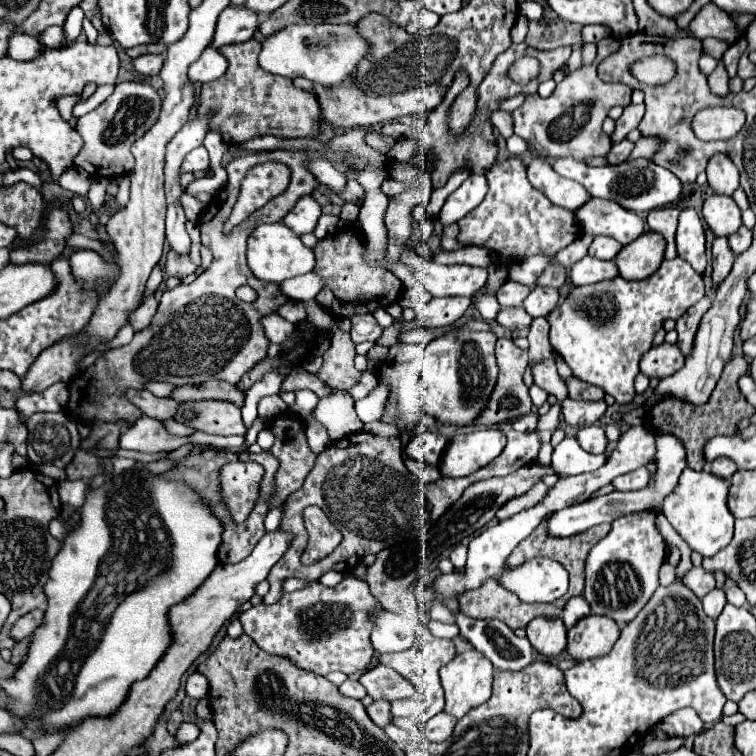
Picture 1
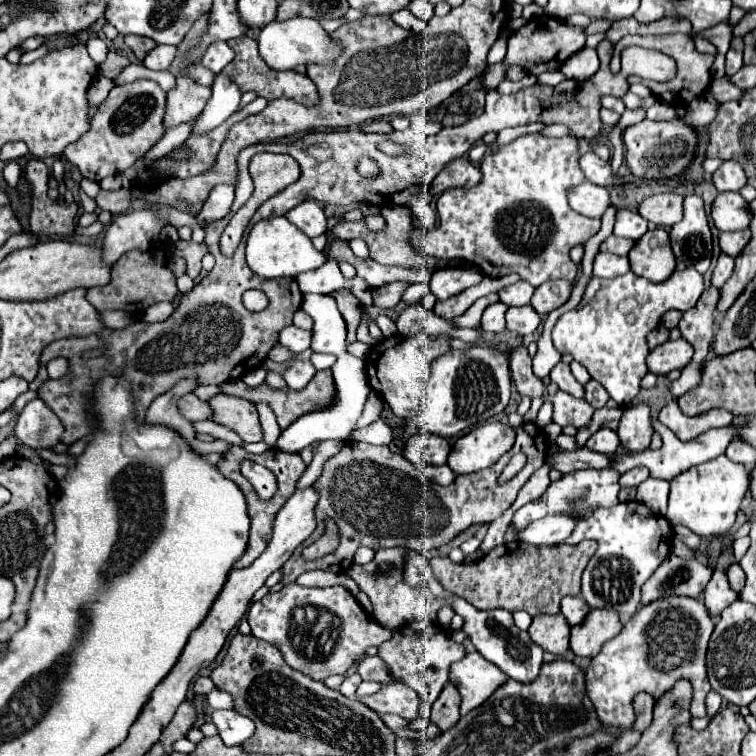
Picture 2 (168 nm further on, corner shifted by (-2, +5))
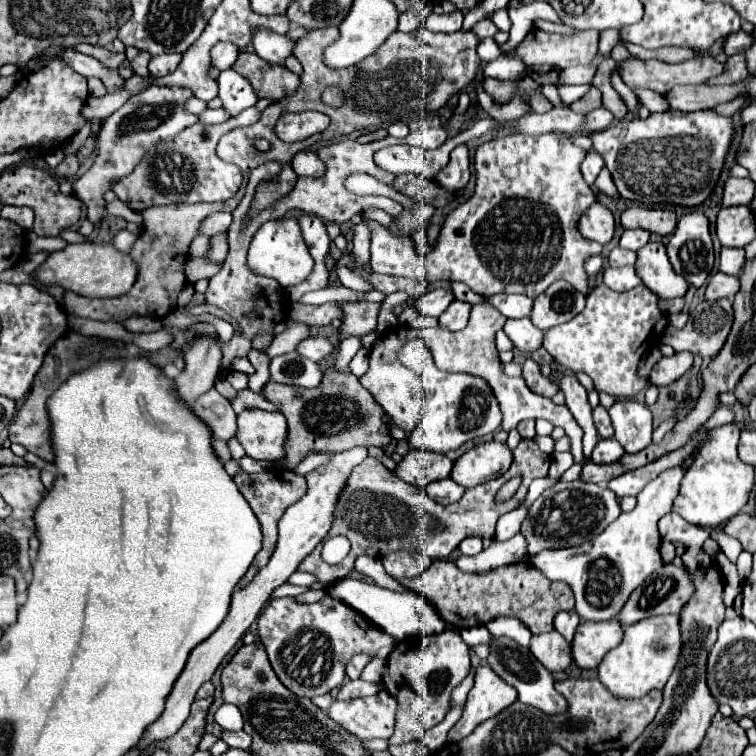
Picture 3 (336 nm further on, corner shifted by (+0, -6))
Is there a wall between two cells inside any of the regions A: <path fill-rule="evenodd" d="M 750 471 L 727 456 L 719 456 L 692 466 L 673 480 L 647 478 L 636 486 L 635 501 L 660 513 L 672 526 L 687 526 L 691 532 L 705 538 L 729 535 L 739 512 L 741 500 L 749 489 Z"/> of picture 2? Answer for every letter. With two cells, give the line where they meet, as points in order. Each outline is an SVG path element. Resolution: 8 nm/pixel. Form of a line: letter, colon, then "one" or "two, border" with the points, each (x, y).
A: two, border (670, 481), (667, 498), (664, 515)

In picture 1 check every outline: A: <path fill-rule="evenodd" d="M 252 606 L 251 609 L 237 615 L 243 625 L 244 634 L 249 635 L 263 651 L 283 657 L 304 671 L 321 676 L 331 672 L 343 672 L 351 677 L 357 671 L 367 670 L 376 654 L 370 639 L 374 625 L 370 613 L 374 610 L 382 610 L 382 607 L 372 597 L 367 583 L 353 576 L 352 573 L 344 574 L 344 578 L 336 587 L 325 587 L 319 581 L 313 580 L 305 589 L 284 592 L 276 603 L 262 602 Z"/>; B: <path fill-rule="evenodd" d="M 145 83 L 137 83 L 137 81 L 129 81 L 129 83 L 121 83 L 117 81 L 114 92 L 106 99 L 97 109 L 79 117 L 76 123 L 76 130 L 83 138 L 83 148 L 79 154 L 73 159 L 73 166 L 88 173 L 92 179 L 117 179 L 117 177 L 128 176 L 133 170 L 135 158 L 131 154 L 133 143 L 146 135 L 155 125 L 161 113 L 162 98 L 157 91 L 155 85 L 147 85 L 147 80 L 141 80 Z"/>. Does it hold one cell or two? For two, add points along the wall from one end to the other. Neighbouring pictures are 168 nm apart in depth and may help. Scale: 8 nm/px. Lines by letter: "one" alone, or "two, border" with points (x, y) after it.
A: one
B: one

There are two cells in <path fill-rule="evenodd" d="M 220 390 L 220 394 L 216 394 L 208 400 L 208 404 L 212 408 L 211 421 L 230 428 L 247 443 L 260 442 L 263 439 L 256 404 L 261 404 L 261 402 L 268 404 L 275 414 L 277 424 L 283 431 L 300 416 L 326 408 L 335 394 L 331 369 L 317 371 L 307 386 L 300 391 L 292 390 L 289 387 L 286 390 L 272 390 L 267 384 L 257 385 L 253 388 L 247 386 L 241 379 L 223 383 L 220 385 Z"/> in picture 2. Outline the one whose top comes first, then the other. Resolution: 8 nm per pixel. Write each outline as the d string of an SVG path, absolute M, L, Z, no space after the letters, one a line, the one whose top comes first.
M331 369L317 371L312 380L307 383L305 388L300 391L292 390L287 387L286 390L272 390L267 384L257 385L255 388L247 386L241 379L229 380L220 385L222 394L237 396L249 401L253 405L265 403L268 404L272 412L274 412L277 424L281 430L285 430L294 420L314 410L321 410L330 404L333 395L335 394L335 386L333 381L333 373Z
M222 393L210 397L208 404L212 408L211 421L230 428L244 442L262 441L262 429L255 405L243 398Z

